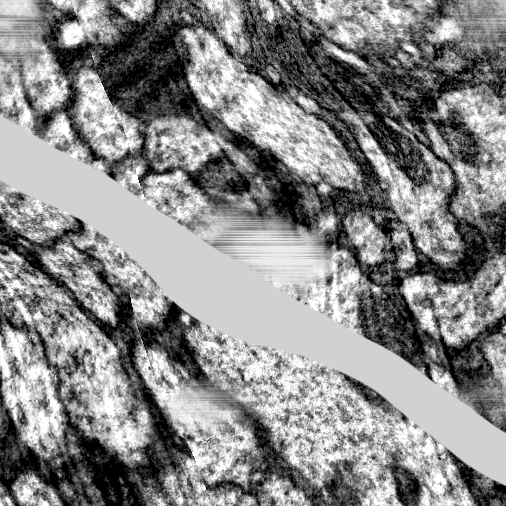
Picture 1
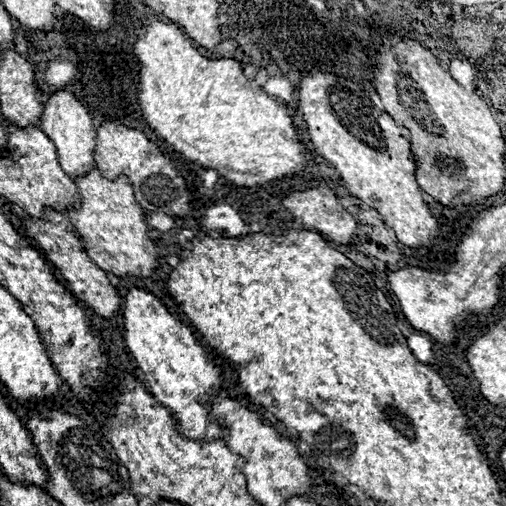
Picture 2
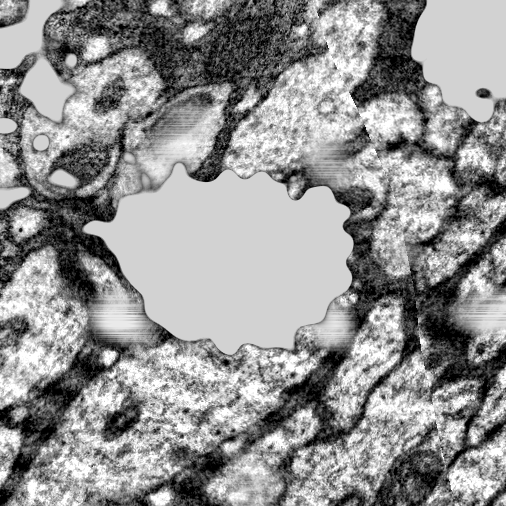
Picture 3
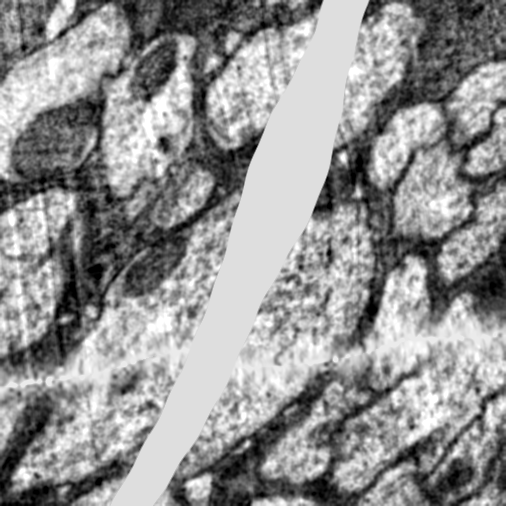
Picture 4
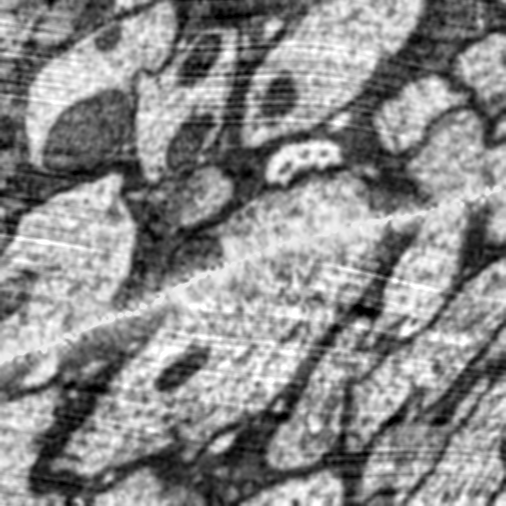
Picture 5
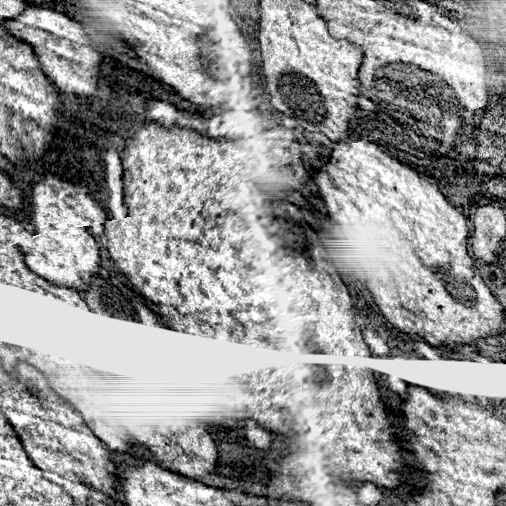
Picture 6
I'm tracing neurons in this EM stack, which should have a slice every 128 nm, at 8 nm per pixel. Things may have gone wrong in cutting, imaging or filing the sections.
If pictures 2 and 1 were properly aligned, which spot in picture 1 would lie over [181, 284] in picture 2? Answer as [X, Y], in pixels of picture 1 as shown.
[178, 322]

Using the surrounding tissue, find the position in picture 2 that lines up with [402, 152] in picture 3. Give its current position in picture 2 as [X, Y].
[95, 164]

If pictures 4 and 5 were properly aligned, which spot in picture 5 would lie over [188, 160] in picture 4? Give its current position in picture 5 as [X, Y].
[194, 173]

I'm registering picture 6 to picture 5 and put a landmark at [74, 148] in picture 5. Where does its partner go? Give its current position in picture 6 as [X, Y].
[416, 139]

